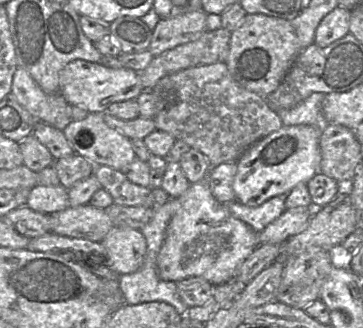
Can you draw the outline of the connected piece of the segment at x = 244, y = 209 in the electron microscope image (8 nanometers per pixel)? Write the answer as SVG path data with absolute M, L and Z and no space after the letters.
M285 192L274 196L256 207L243 205L238 201L223 204L233 217L242 220L259 233L286 210L285 201L288 194L289 192Z

